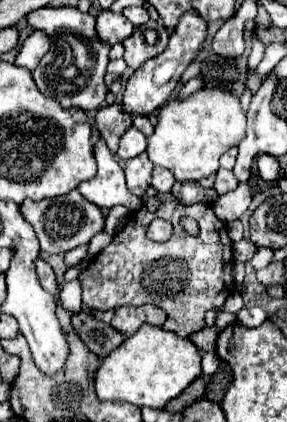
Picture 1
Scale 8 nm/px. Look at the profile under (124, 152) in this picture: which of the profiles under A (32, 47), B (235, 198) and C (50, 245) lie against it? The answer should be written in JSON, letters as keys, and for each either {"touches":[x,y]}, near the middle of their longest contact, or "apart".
{"A":"apart","B":"apart","C":"apart"}

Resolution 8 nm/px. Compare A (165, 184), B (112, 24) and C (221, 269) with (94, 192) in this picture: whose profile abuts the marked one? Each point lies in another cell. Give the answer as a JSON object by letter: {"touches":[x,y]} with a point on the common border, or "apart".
{"A":"apart","B":"apart","C":{"touches":[138,208]}}

